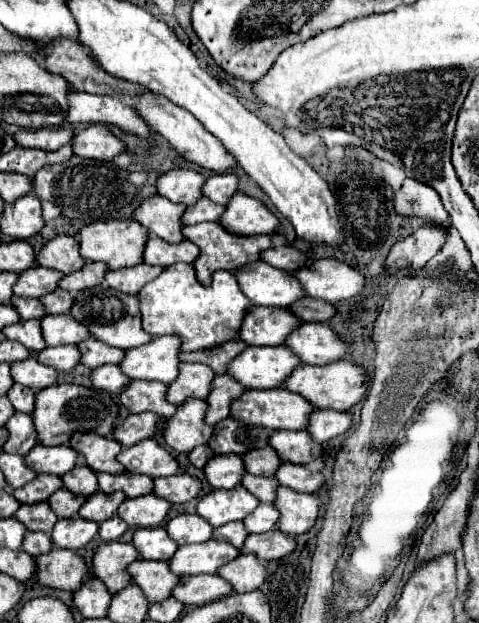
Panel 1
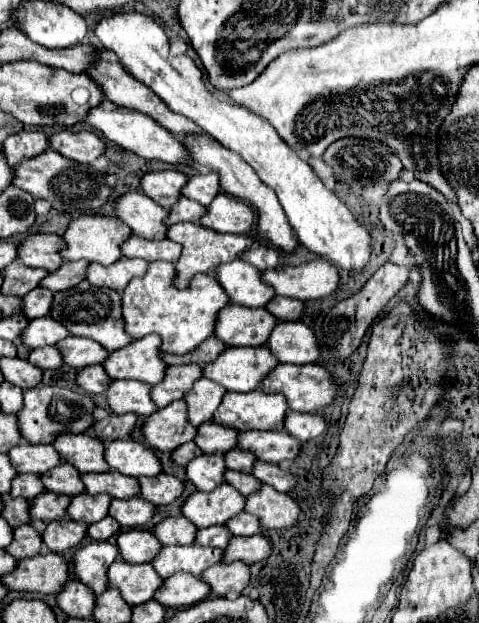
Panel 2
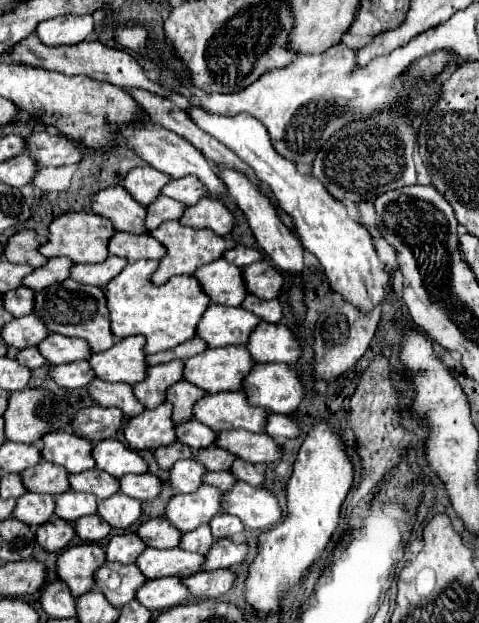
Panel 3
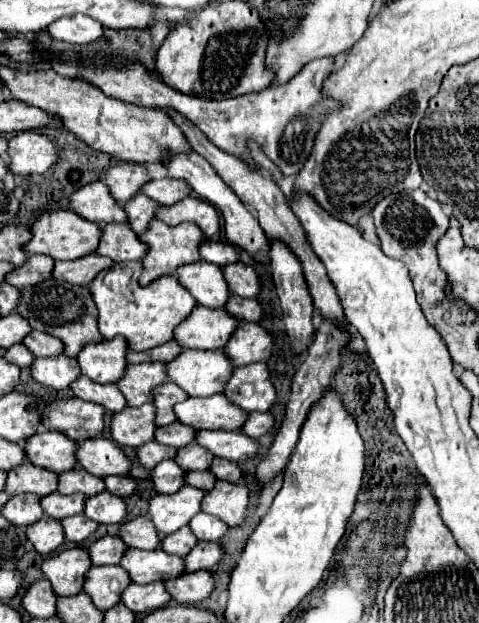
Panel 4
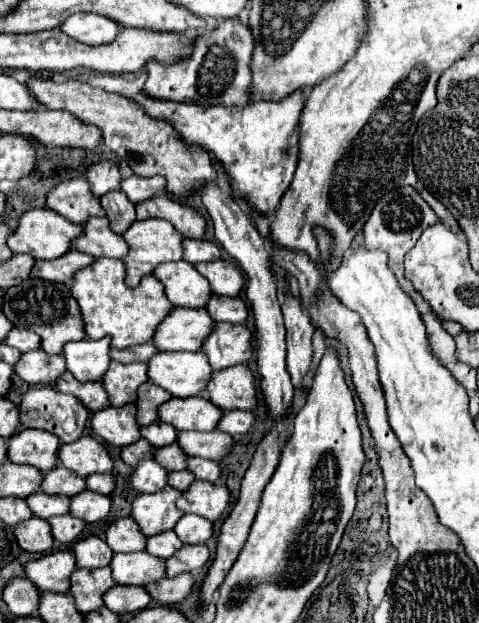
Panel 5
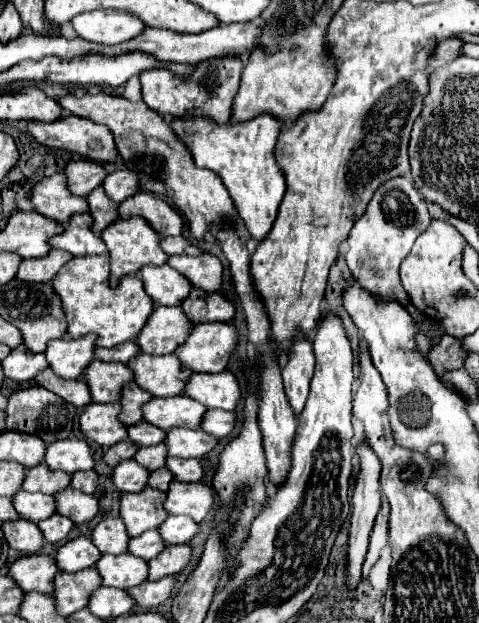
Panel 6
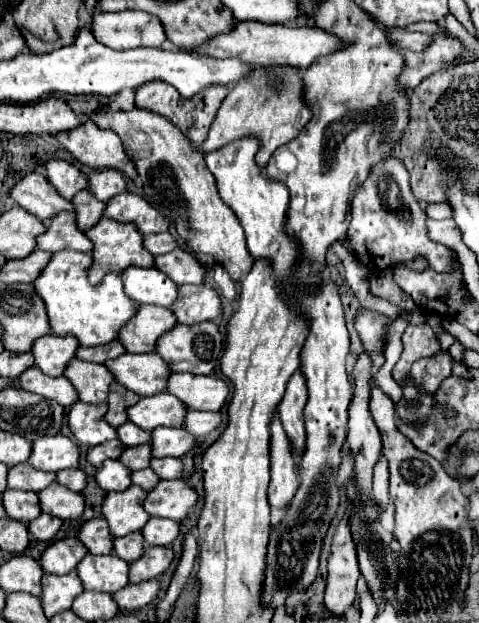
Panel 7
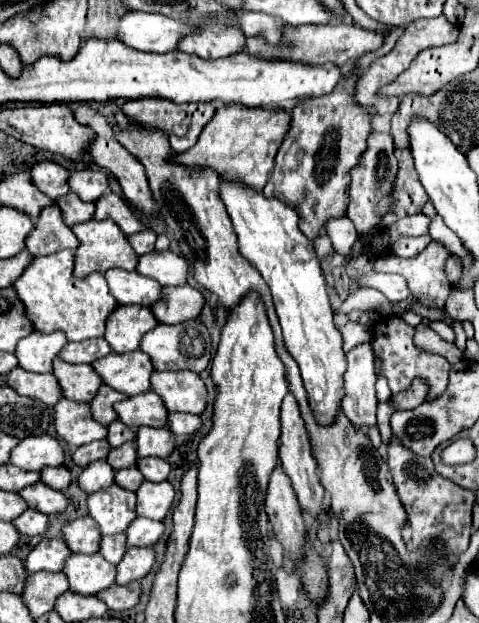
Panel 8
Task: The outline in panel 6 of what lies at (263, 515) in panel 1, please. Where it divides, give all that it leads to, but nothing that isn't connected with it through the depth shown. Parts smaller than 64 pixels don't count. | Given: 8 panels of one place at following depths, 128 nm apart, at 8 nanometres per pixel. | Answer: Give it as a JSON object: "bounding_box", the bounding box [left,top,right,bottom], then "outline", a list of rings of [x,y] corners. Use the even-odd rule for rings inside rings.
{"bounding_box":[158,516,198,544],"outline":[[[168,516],[168,520],[160,524],[158,532],[164,544],[186,544],[198,534],[198,524],[188,516]]]}

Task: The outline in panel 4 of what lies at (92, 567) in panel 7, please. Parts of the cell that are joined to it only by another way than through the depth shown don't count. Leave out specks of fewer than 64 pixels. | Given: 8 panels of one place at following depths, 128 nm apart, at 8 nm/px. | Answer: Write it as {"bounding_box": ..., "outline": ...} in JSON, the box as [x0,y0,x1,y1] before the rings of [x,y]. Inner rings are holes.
{"bounding_box":[120,548,184,584],"outline":[[[128,548],[120,560],[120,566],[130,574],[134,584],[172,580],[184,572],[184,560],[180,556],[166,554],[160,548],[150,552]]]}

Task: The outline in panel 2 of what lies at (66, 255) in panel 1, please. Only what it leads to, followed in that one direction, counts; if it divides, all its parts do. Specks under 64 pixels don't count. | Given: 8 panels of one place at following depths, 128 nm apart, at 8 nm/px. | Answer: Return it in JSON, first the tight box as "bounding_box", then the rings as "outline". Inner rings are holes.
{"bounding_box":[18,234,64,272],"outline":[[[30,234],[18,246],[18,260],[26,266],[38,266],[54,272],[64,262],[58,254],[60,248],[64,248],[64,242],[58,234]]]}

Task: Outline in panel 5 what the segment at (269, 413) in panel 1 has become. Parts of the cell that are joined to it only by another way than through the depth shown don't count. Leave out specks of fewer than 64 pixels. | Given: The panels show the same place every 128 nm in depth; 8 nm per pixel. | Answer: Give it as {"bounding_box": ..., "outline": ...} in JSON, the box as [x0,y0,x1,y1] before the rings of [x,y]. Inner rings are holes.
{"bounding_box":[158,396,222,432],"outline":[[[204,396],[170,398],[168,402],[160,404],[160,408],[158,408],[158,420],[172,424],[178,430],[210,432],[216,428],[220,416],[222,416],[222,410],[216,408]],[[186,426],[196,426],[196,428],[186,428]],[[198,426],[202,426],[202,428],[198,428]]]}

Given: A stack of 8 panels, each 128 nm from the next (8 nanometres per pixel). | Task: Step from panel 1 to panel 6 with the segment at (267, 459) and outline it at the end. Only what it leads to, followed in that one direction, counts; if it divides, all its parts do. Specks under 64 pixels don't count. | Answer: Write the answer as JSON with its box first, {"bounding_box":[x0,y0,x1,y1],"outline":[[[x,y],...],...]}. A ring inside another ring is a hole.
{"bounding_box":[134,444,166,468],"outline":[[[158,444],[158,446],[144,446],[138,448],[138,452],[134,454],[134,460],[142,466],[142,468],[162,468],[164,466],[164,458],[166,458],[166,444]]]}

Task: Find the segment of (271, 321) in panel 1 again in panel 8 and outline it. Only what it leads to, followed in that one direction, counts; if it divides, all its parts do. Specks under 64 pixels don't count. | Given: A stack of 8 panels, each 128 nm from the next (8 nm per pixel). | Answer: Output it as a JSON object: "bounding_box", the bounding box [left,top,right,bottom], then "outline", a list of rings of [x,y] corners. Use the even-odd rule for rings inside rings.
{"bounding_box":[104,306,156,354],"outline":[[[118,306],[108,316],[104,340],[118,354],[130,352],[140,346],[140,338],[156,324],[148,306]]]}

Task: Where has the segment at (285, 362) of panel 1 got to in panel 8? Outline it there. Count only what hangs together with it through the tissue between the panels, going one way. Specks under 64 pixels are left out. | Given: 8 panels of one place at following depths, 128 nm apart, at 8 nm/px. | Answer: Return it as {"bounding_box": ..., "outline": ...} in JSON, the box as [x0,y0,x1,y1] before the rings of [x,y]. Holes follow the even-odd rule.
{"bounding_box":[92,350,154,396],"outline":[[[142,350],[116,354],[110,352],[108,356],[92,362],[94,372],[102,378],[102,382],[126,396],[136,396],[150,390],[148,374],[154,370],[152,362]]]}

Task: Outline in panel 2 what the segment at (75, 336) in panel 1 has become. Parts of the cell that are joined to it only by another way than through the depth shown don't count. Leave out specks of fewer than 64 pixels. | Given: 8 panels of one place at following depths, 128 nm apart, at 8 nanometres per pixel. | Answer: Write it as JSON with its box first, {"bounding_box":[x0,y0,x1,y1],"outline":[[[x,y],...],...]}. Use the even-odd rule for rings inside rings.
{"bounding_box":[20,316,70,350],"outline":[[[44,316],[44,318],[34,318],[28,322],[28,328],[24,328],[24,332],[20,334],[20,342],[28,346],[30,350],[34,350],[40,346],[56,344],[64,340],[66,336],[70,336],[70,332],[60,322],[52,320],[50,316]]]}

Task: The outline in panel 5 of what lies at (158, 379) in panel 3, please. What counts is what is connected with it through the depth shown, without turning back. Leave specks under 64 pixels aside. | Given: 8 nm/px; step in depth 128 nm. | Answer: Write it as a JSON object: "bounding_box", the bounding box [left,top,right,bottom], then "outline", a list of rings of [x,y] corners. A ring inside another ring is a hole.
{"bounding_box":[102,362,148,406],"outline":[[[110,362],[108,372],[102,376],[104,390],[108,392],[110,406],[122,406],[136,400],[136,388],[148,380],[146,364],[120,364]]]}

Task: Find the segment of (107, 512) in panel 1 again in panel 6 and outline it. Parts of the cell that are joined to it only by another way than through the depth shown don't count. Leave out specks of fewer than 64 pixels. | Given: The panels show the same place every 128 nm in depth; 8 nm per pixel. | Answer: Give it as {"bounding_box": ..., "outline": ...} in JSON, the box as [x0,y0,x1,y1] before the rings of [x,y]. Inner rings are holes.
{"bounding_box":[12,490,56,522],"outline":[[[20,490],[16,496],[12,496],[12,504],[20,518],[38,522],[56,512],[54,508],[54,498],[48,494],[30,494],[26,490]]]}

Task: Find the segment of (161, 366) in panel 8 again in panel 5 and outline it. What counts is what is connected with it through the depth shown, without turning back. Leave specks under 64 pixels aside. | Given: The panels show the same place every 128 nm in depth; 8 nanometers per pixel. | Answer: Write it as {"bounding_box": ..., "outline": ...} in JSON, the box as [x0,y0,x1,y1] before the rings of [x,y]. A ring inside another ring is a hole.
{"bounding_box":[200,322,252,370],"outline":[[[216,322],[200,352],[208,356],[208,364],[214,370],[244,364],[252,356],[252,334],[242,324]]]}

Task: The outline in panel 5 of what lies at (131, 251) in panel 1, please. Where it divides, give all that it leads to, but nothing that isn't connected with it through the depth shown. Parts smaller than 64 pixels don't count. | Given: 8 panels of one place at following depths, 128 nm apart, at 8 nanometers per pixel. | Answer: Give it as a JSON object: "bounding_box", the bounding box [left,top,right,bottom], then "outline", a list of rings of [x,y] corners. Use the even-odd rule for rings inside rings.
{"bounding_box":[8,208,82,260],"outline":[[[34,208],[28,210],[20,216],[18,226],[14,230],[14,234],[8,238],[8,248],[14,254],[30,254],[32,258],[44,258],[44,260],[54,260],[62,254],[66,254],[70,250],[70,242],[74,238],[78,238],[82,234],[82,228],[78,224],[72,224],[70,220],[66,220],[64,216],[48,210],[48,208]]]}

